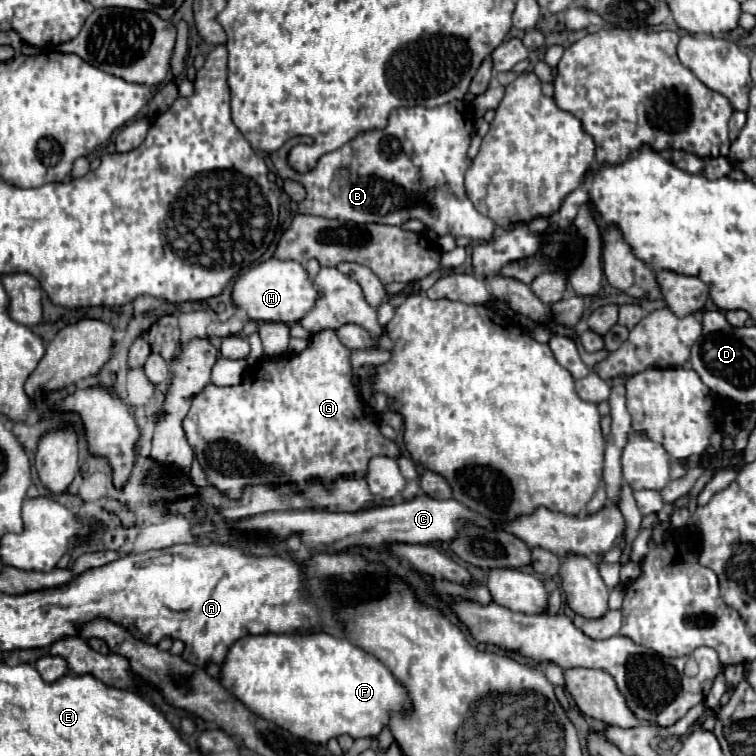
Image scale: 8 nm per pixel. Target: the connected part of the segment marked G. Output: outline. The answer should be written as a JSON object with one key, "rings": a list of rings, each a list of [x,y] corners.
{"rings":[[[322,330],[322,332],[316,332],[310,336],[310,344],[304,352],[300,354],[282,354],[282,356],[276,356],[276,358],[264,358],[258,366],[254,366],[246,378],[236,384],[236,386],[216,386],[216,384],[208,384],[204,386],[202,392],[198,392],[192,400],[192,408],[188,412],[188,416],[184,418],[184,432],[186,432],[186,440],[190,442],[198,462],[200,462],[200,468],[206,470],[206,480],[210,486],[218,488],[224,496],[236,500],[242,496],[244,488],[246,486],[270,486],[270,488],[278,488],[282,484],[296,484],[298,490],[306,490],[310,482],[324,482],[324,484],[330,484],[330,482],[336,482],[338,478],[366,478],[368,474],[368,464],[372,458],[376,456],[388,456],[388,458],[400,458],[402,456],[402,450],[400,446],[394,442],[394,440],[388,440],[386,436],[382,436],[380,428],[378,428],[378,422],[364,412],[364,402],[358,394],[358,376],[354,374],[354,368],[350,364],[350,354],[352,350],[346,348],[336,330]]]}

